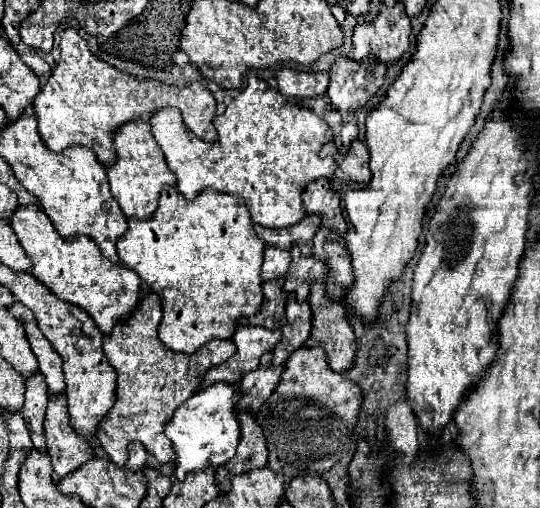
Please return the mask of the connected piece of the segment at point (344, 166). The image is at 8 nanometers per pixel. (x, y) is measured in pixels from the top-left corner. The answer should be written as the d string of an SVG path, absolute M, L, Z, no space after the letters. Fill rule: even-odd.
M354 140L348 154L340 156L336 154L334 156L336 162L338 162L338 178L332 180L332 184L340 184L340 186L346 186L346 184L354 184L354 182L368 182L368 178L372 178L372 172L370 172L370 154L368 154L368 148L366 144L362 144L362 140Z

